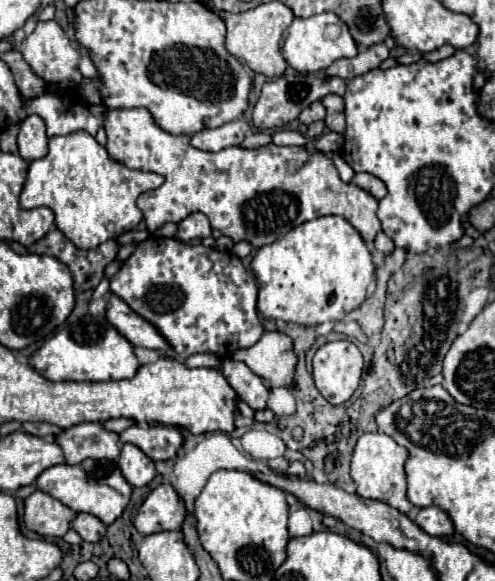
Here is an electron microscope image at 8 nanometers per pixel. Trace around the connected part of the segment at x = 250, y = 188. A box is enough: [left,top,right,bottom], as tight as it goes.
[105,107,381,249]

